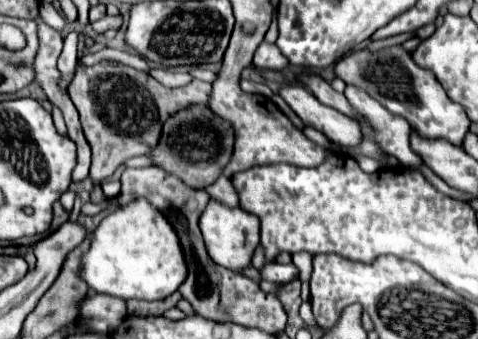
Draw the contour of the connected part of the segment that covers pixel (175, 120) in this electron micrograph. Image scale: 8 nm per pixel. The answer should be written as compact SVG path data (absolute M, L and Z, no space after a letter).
M194 105L194 107L186 107L186 109L178 111L176 115L172 115L166 121L162 139L152 149L150 157L154 159L154 163L158 167L180 177L186 185L204 189L220 177L224 165L230 161L232 147L234 147L232 125L228 121L216 117L208 107Z

